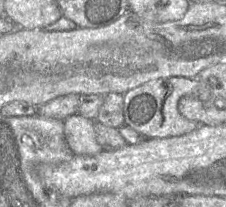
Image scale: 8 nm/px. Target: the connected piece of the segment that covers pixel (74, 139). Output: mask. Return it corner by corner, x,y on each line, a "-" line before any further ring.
74,114
63,123
67,145
74,155
94,156
104,150
96,140
95,120

